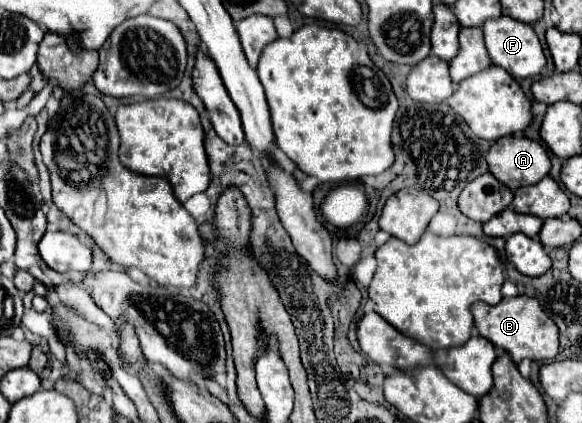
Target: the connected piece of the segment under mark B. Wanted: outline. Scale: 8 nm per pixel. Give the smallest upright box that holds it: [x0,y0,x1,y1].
[471,296,559,364]

